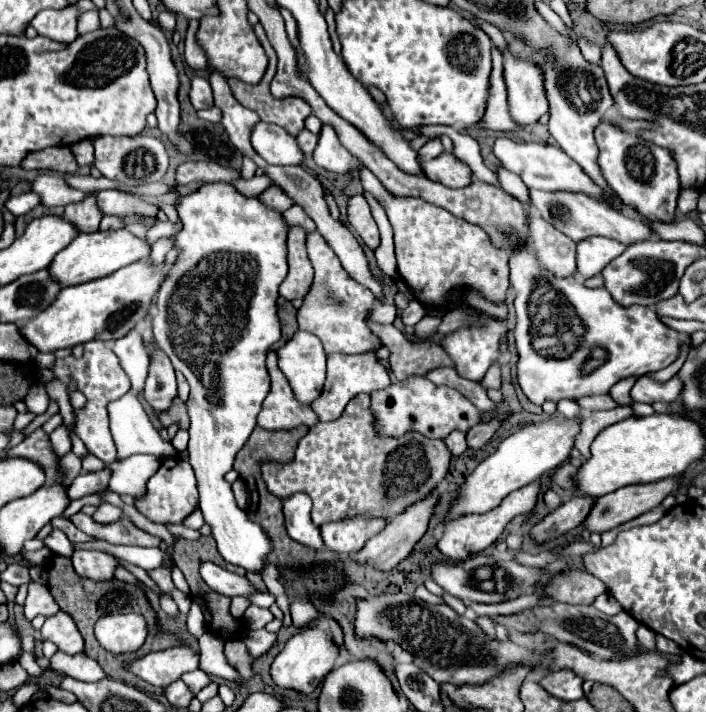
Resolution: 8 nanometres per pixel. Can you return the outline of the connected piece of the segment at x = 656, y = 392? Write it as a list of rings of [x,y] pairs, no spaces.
[[[678,374],[666,382],[658,382],[652,376],[640,376],[630,390],[630,398],[634,402],[646,402],[646,404],[654,404],[654,402],[670,404],[680,396],[682,386],[684,384]]]

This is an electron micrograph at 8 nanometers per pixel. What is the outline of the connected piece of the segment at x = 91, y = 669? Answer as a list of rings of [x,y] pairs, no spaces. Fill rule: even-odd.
[[[56,652],[50,658],[50,668],[54,672],[62,672],[62,674],[68,674],[68,676],[72,676],[76,680],[84,680],[84,682],[96,682],[96,680],[106,678],[106,674],[98,666],[98,662],[86,654],[70,656],[64,652]]]

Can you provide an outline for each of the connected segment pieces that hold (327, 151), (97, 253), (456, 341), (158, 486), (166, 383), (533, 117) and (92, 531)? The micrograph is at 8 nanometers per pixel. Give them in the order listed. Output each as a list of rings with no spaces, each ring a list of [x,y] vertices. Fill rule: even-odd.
[[[322,124],[322,130],[318,134],[318,146],[314,150],[314,162],[322,166],[328,172],[334,174],[348,174],[350,170],[360,168],[360,160],[352,156],[340,142],[332,126]]]
[[[126,228],[106,230],[106,232],[98,230],[98,232],[80,234],[76,242],[72,242],[68,248],[64,248],[64,252],[60,252],[60,256],[56,256],[56,260],[50,266],[50,272],[60,280],[62,286],[72,286],[110,276],[112,272],[148,256],[150,256],[150,244],[146,238],[138,238]]]
[[[490,318],[490,324],[486,328],[470,328],[446,334],[442,348],[452,358],[454,368],[462,378],[482,382],[486,370],[500,356],[498,346],[506,330],[506,322]]]
[[[176,456],[176,458],[164,458],[160,462],[160,468],[148,480],[146,496],[136,500],[136,508],[144,516],[148,516],[152,522],[158,522],[158,524],[176,522],[176,524],[180,524],[190,512],[196,510],[196,506],[198,506],[196,500],[198,500],[198,492],[196,492],[196,476],[192,472],[192,466]]]
[[[162,350],[154,352],[154,362],[150,364],[144,398],[156,412],[166,412],[172,406],[172,400],[178,396],[178,384],[174,368]]]
[[[504,52],[504,80],[508,86],[508,108],[510,116],[518,126],[536,124],[540,116],[548,112],[548,102],[544,100],[544,84],[540,70],[532,62],[516,60],[510,52]]]
[[[78,512],[70,520],[72,520],[72,524],[78,530],[86,532],[88,536],[92,536],[96,540],[106,540],[110,544],[134,544],[134,546],[140,547],[159,547],[161,543],[158,536],[152,536],[152,534],[140,530],[128,518],[120,518],[120,520],[110,522],[110,524],[100,524],[92,516]]]

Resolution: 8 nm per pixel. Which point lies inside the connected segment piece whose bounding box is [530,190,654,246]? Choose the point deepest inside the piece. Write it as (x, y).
(579, 217)

